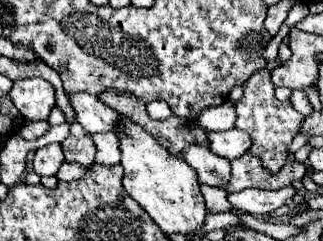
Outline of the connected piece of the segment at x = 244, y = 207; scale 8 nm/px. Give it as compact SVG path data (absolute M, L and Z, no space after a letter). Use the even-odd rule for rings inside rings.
M293 186L281 188L277 192L259 190L259 188L247 188L247 190L241 190L237 194L229 194L229 202L231 202L233 210L239 210L243 214L265 216L265 214L273 212L275 208L283 206L289 198L293 198L295 192L297 190Z

